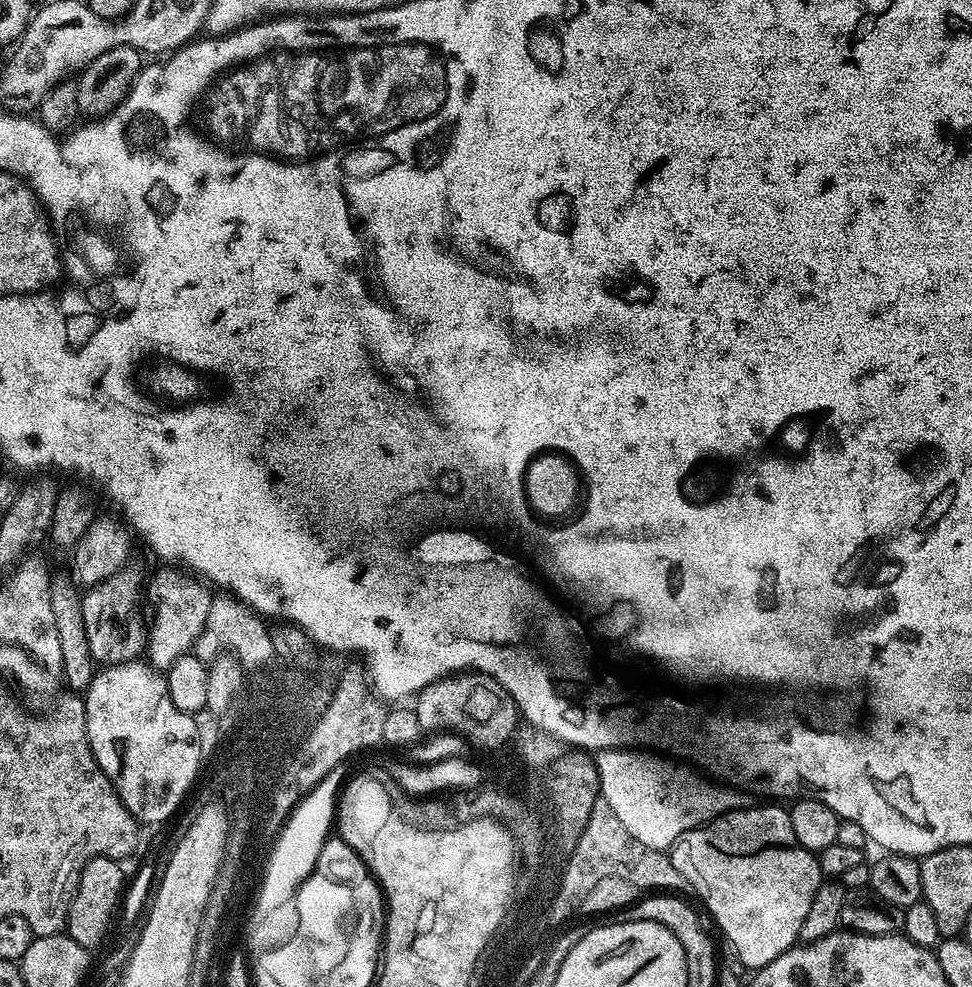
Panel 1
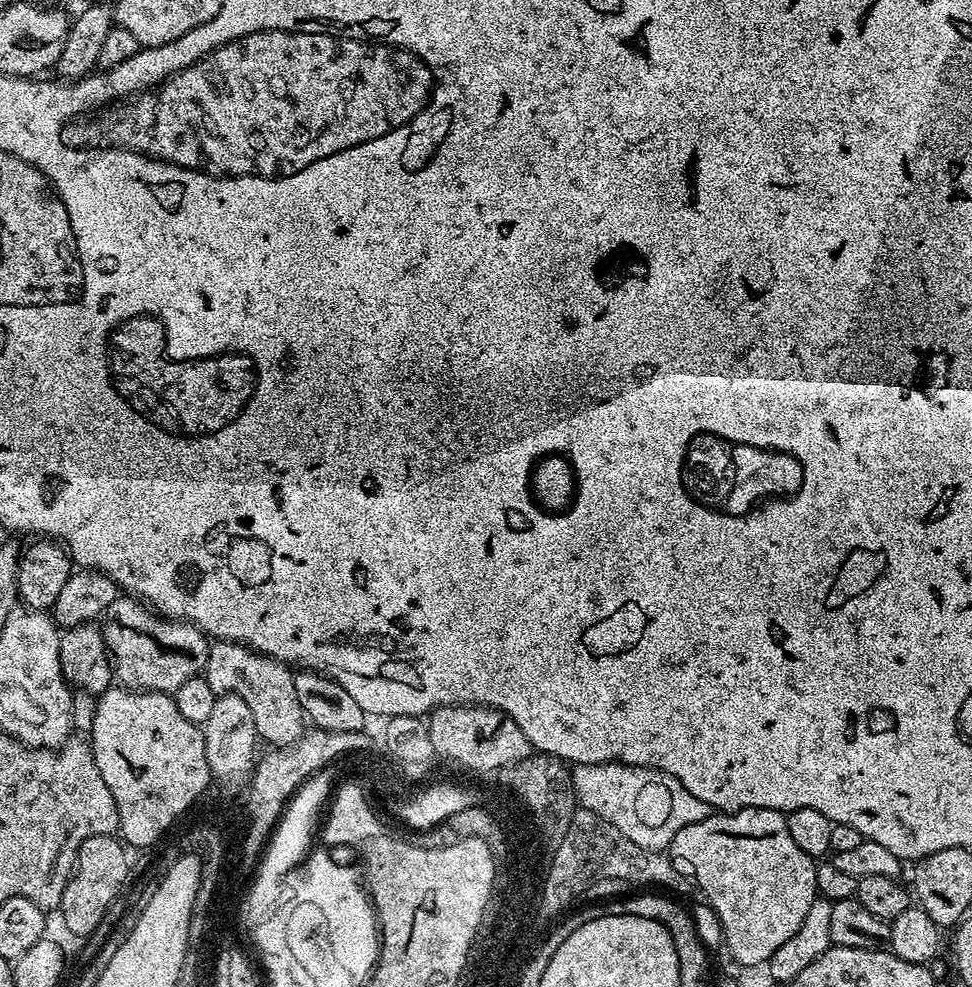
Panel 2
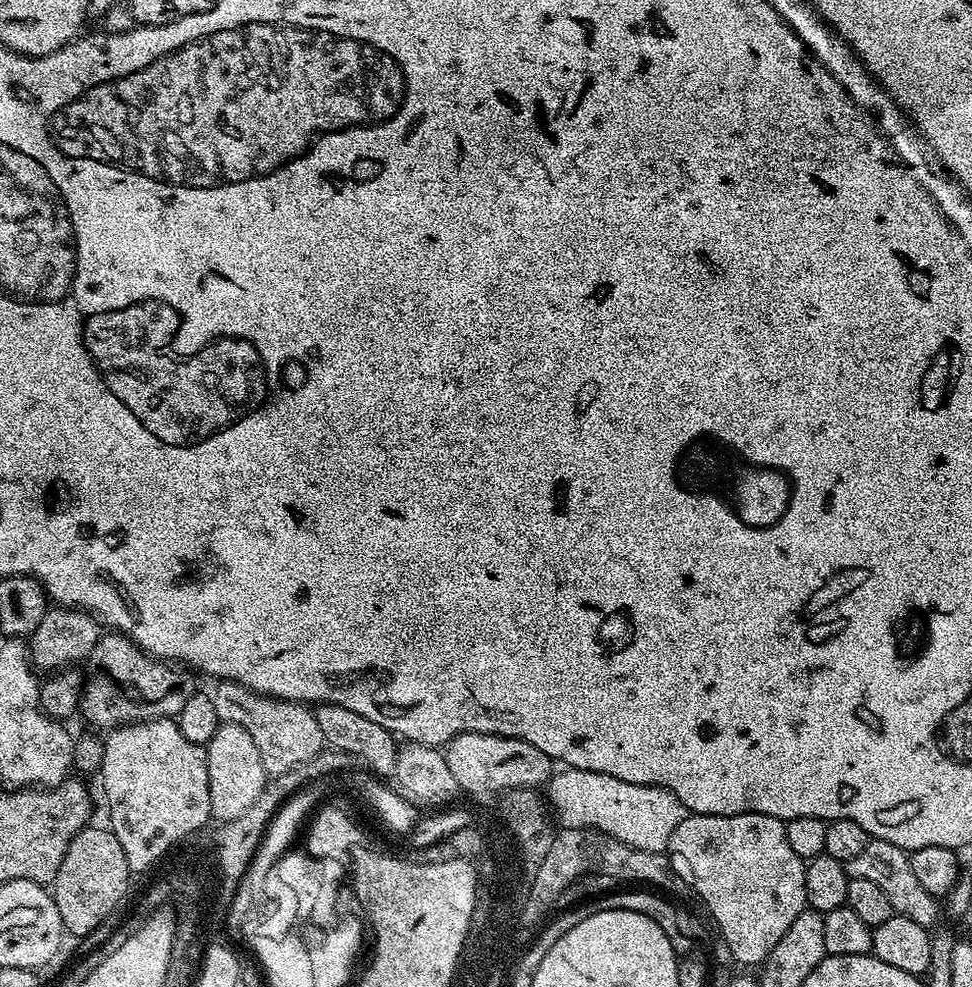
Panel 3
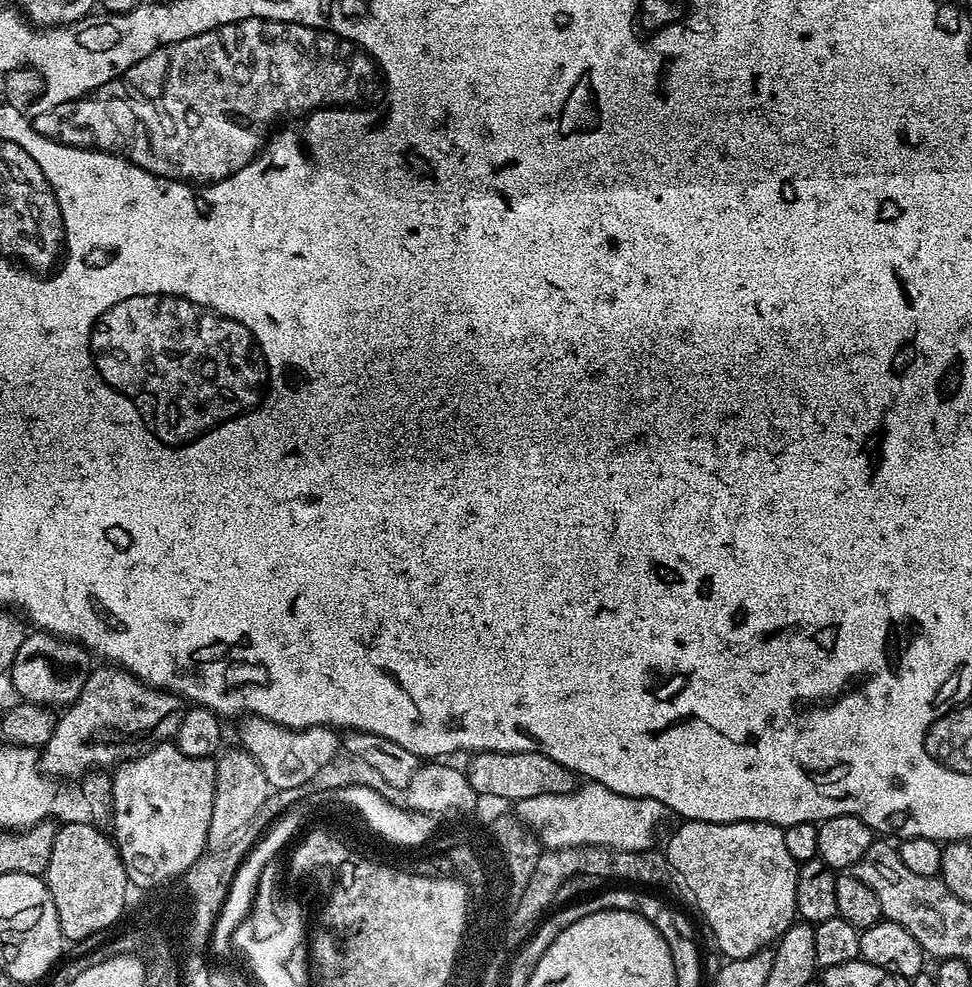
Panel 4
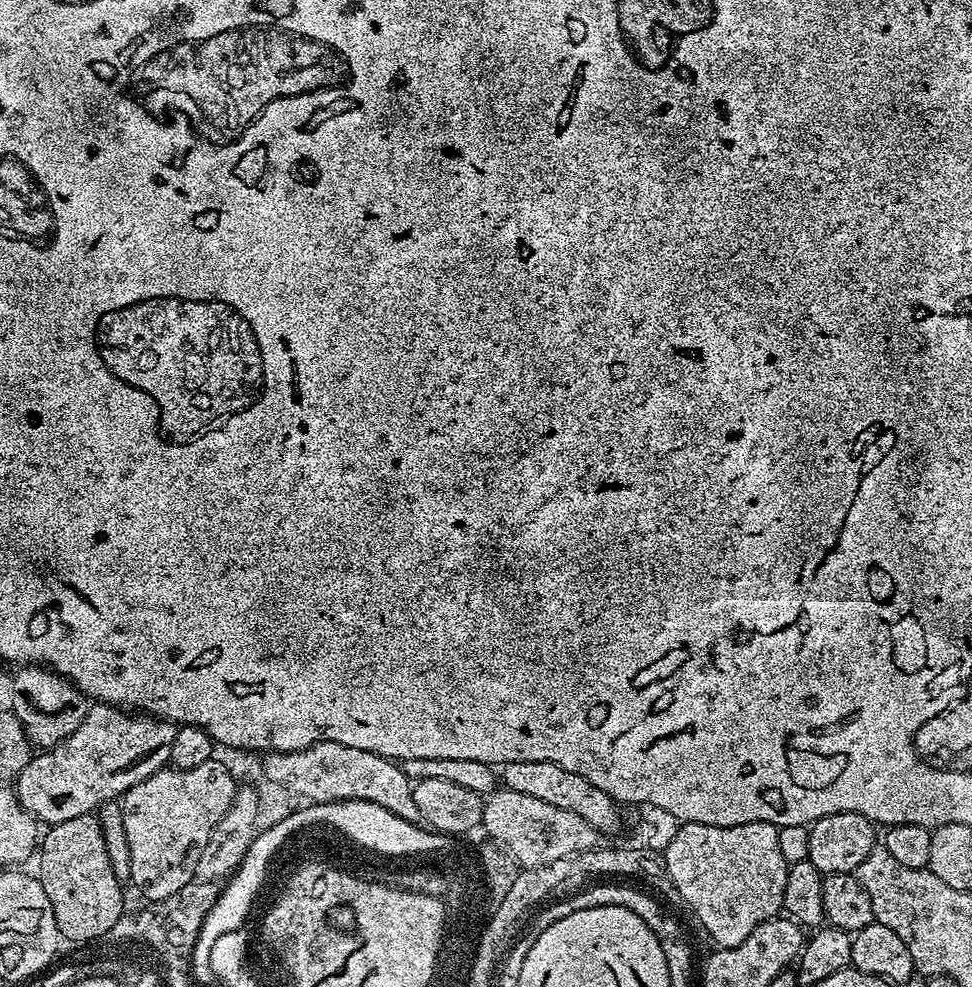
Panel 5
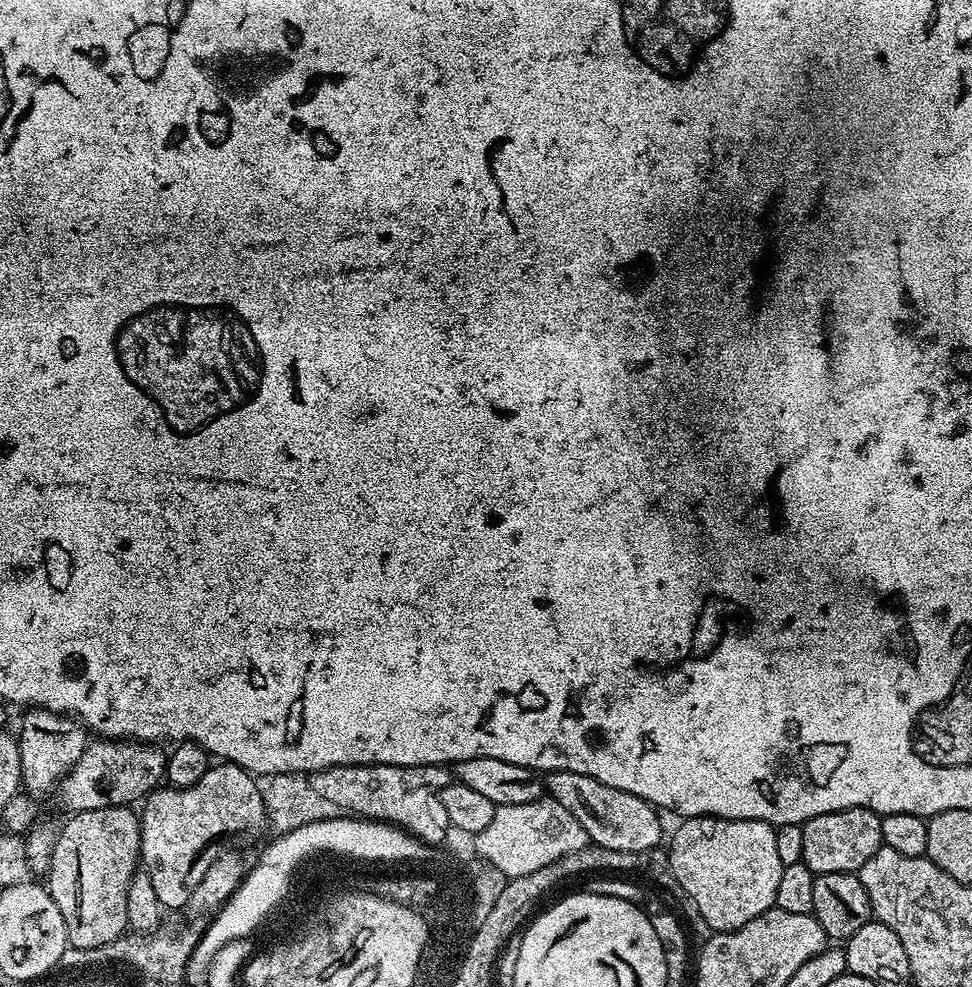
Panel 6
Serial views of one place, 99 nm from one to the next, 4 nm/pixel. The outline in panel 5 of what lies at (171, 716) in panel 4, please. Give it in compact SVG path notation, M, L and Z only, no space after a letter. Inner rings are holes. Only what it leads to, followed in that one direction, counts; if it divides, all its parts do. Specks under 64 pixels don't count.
M96 702L82 718L82 726L74 730L53 748L45 748L33 755L31 762L22 769L14 781L16 796L20 804L45 825L61 824L70 818L95 813L108 800L119 801L125 792L138 782L146 782L158 770L169 767L170 746L174 746L177 725L171 720L161 720L151 714L133 714L120 706Z

